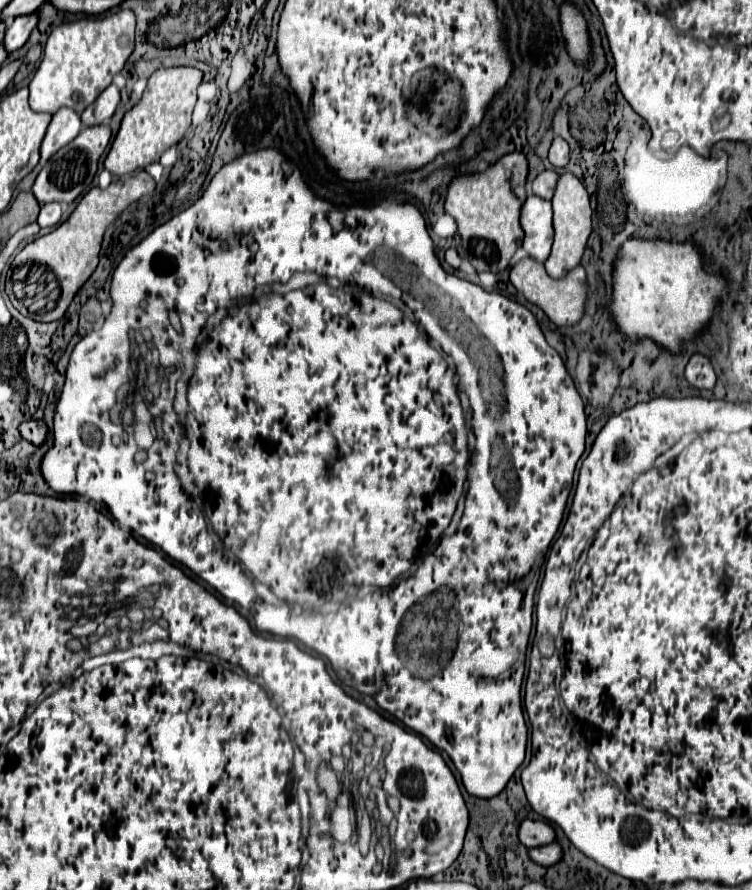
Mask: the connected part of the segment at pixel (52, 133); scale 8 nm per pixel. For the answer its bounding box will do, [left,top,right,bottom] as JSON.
[41,109,81,161]

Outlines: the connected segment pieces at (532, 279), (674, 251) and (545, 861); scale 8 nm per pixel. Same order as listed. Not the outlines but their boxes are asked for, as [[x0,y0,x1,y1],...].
[[511,257,587,327],[611,241,725,351],[529,843,561,865]]

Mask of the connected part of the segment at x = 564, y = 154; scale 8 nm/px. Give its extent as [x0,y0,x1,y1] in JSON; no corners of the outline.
[549,137,569,169]

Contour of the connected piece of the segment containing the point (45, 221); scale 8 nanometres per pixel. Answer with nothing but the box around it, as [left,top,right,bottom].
[39,203,61,227]

